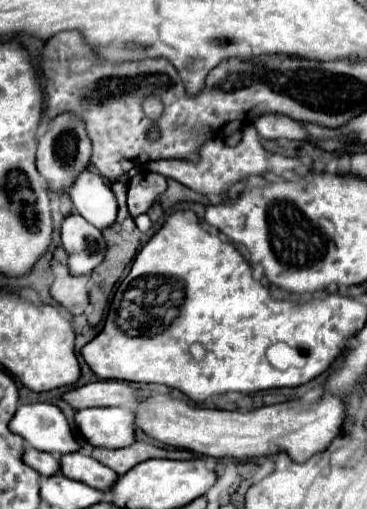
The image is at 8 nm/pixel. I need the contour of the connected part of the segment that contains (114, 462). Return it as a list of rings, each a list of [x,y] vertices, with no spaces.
[[[133,442],[127,448],[107,450],[107,448],[93,448],[91,456],[111,470],[115,470],[119,476],[123,476],[127,470],[131,470],[135,464],[149,460],[149,458],[171,458],[173,454],[145,454],[145,442]]]

